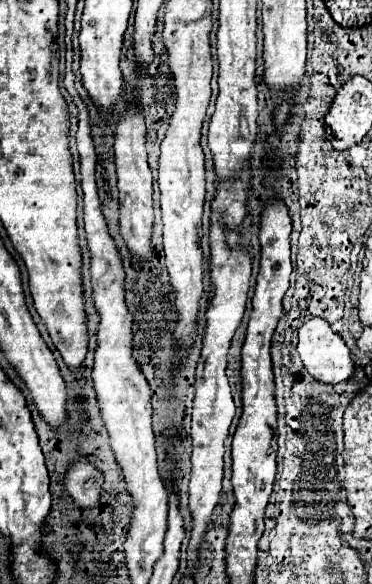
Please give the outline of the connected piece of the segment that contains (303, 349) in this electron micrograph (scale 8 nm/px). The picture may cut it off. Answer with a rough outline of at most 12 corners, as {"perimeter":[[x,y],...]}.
{"perimeter":[[328,321],[298,329],[298,355],[322,383],[354,373],[344,339]]}

